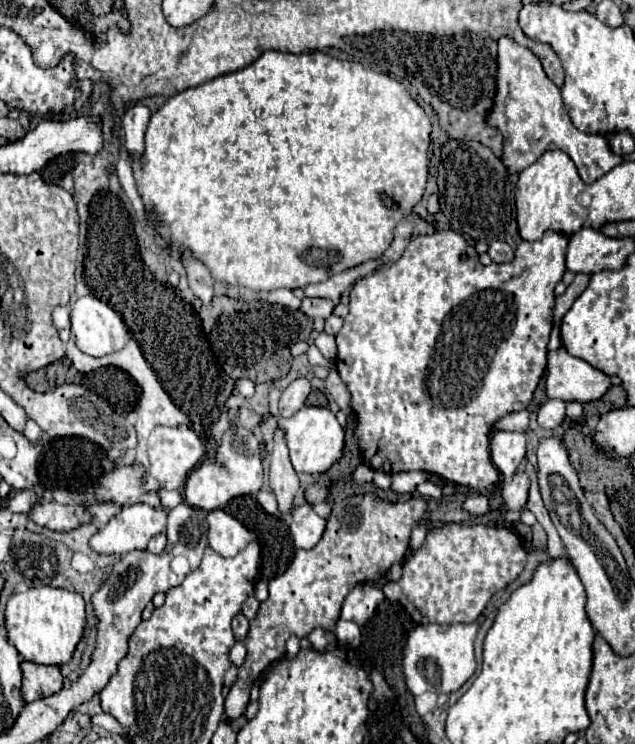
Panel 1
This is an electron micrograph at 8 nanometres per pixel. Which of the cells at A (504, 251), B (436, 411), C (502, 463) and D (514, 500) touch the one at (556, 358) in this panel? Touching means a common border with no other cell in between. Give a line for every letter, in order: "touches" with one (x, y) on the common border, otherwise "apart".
A: apart
B: touches (546, 362)
C: apart
D: apart

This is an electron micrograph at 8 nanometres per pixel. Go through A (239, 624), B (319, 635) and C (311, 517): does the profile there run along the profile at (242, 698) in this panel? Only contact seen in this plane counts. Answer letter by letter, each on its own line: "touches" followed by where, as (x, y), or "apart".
A: touches (248, 629)
B: touches (322, 628)
C: touches (317, 542)

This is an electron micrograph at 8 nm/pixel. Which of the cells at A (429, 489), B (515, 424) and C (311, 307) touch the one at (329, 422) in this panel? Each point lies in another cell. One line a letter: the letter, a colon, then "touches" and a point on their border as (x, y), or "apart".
A: apart
B: apart
C: apart

